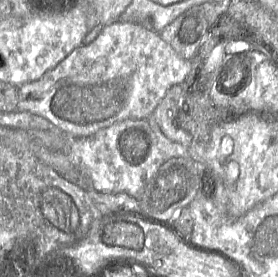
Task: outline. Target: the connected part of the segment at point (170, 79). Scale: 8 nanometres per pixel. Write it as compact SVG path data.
M115 21L105 25L93 42L75 48L40 79L19 86L16 111L44 117L68 136L88 137L117 122L147 120L168 89L182 84L191 68L191 60L181 57L158 32L142 24Z

